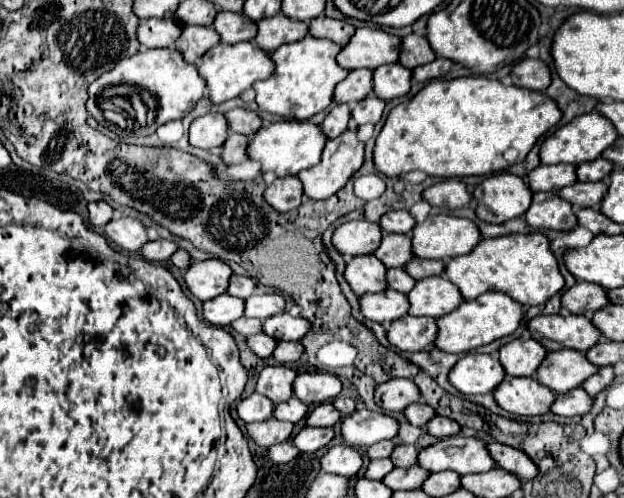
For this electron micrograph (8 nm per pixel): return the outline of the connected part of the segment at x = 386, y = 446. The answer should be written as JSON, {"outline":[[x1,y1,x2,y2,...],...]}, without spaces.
{"outline":[[381,441,381,443,375,443,367,449,367,455,371,459,383,459,383,457,389,457,395,449,395,443,393,441]]}

